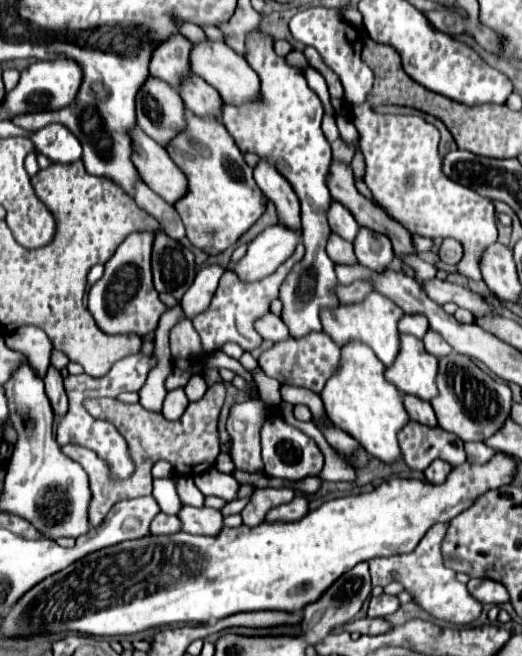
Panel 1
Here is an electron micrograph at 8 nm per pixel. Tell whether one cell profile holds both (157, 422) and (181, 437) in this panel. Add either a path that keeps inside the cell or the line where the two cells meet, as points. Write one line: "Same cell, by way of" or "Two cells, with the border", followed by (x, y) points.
Same cell, by way of (178, 442)

